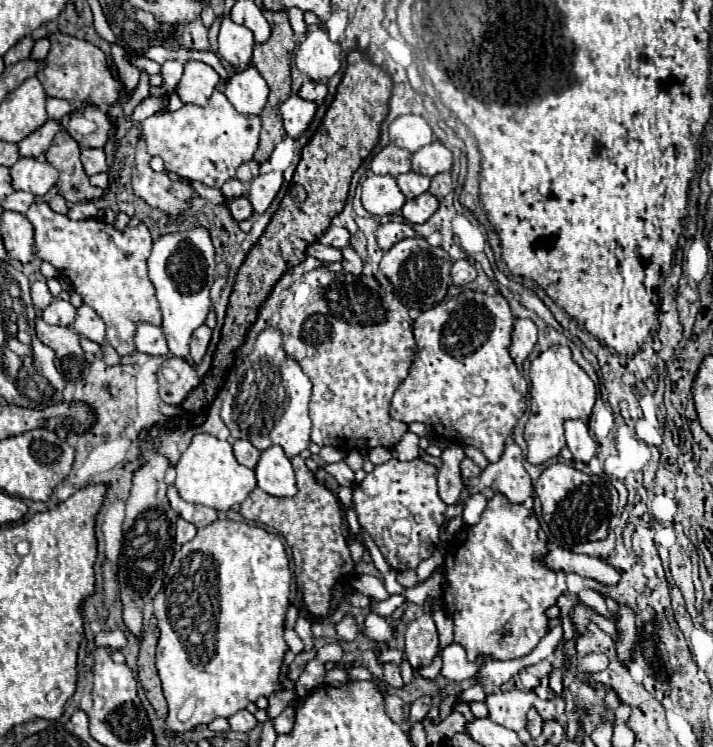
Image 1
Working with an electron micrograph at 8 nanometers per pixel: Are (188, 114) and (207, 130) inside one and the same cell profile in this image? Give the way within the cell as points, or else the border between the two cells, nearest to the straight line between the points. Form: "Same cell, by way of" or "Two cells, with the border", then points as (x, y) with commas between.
Same cell, by way of (199, 122)

